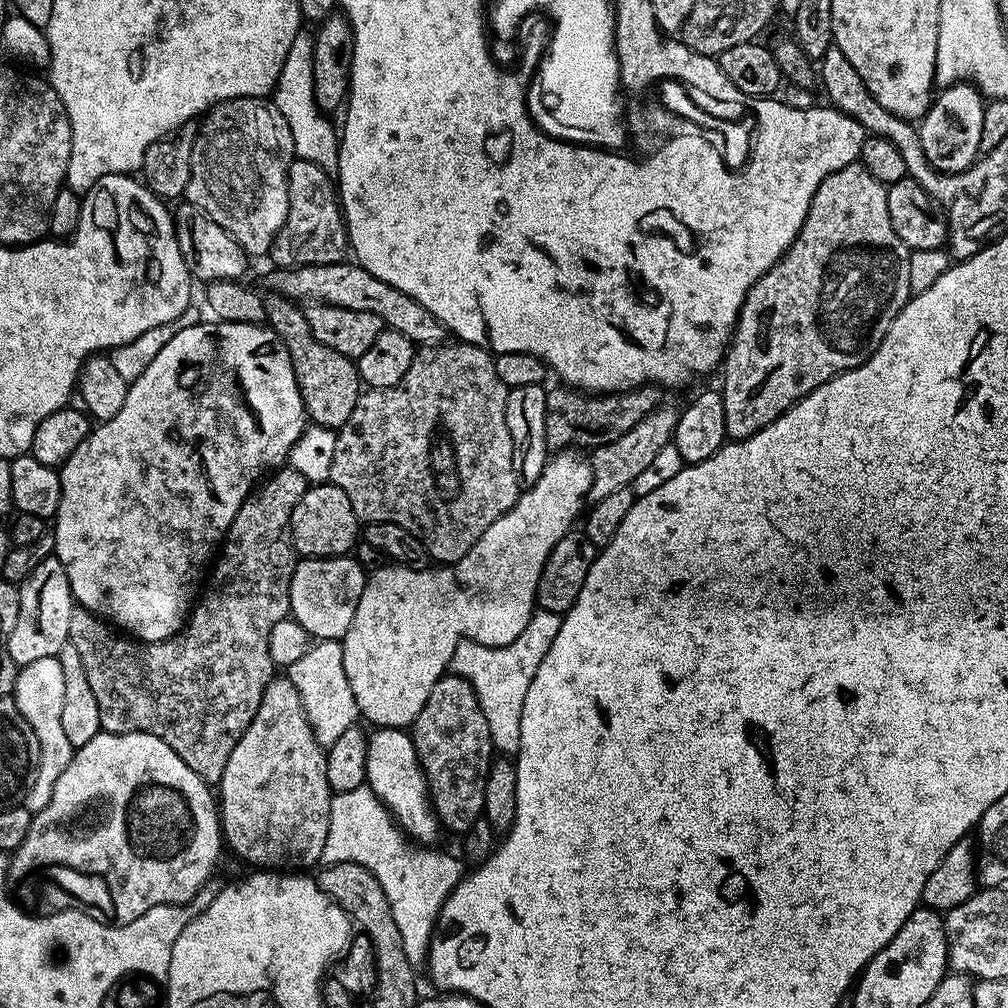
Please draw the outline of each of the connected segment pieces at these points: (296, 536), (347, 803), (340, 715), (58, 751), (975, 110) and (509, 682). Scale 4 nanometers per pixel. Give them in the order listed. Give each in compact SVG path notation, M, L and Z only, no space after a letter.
M331 482L314 484L302 494L302 502L294 506L292 515L292 547L304 558L323 558L326 556L346 556L358 544L358 521L350 498L338 490Z
M365 786L333 795L330 831L326 833L326 846L322 846L320 864L354 862L366 866L366 870L378 878L378 886L382 886L386 902L390 902L390 914L394 914L398 934L402 934L402 950L406 950L406 958L410 958L413 966L427 961L428 947L442 906L466 875L465 865L459 859L456 861L450 853L434 849L410 842L372 788Z
M316 640L286 670L286 678L298 690L306 718L314 730L314 738L327 750L346 730L357 723L358 709L354 702L354 690L346 682L346 666L342 666L343 643L339 640Z
M59 656L38 658L38 662L23 665L17 671L16 684L12 687L12 696L18 710L26 722L34 730L40 747L38 770L34 774L34 782L26 794L23 807L29 808L33 814L40 812L46 802L50 802L50 794L54 794L54 786L62 775L62 770L70 766L74 749L62 730L62 701L66 691L66 681L62 675L62 662Z
M971 82L951 84L935 97L918 124L920 148L940 172L961 172L981 155L982 114L986 100Z
M537 610L532 613L526 630L522 630L522 634L518 634L510 646L495 648L482 646L473 640L462 640L454 650L451 675L466 678L466 682L474 686L474 694L490 726L493 749L501 757L512 758L520 751L522 702L526 702L526 690L530 690L530 682L534 682L538 666L542 666L542 658L546 658L550 646L554 646L554 637L558 635L561 619L559 612Z

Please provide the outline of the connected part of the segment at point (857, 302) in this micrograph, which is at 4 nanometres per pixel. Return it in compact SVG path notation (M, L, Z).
M853 162L842 166L842 170L831 172L822 182L822 186L818 186L810 202L810 210L802 222L802 230L796 235L791 246L784 251L784 257L769 272L762 274L762 278L758 278L752 289L748 291L744 304L740 307L740 316L736 319L732 343L728 345L722 361L722 373L724 372L722 395L726 410L726 434L729 441L745 440L758 434L758 430L770 426L770 422L786 414L786 410L793 408L815 388L830 382L843 372L862 366L875 354L882 338L890 330L894 318L898 318L898 314L913 295L910 290L910 258L908 257L910 249L906 246L906 242L902 242L902 238L898 238L898 234L894 234L894 226L890 222L890 206L886 206L887 197L886 185L878 182L878 178L874 178L874 174L870 174L870 170L866 170L866 166L862 163Z

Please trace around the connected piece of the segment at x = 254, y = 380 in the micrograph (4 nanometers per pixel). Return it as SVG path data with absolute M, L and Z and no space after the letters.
M201 322L174 334L174 338L170 338L170 342L162 346L158 358L154 358L154 362L150 362L150 366L142 370L137 380L129 383L126 402L122 405L122 410L118 410L114 418L97 423L78 446L78 450L74 450L74 454L70 454L70 458L58 469L62 498L54 517L56 533L54 555L62 562L66 570L73 601L83 611L91 612L111 622L129 637L146 644L169 640L184 627L194 607L194 601L201 591L206 569L217 551L217 542L223 541L242 502L265 475L264 468L272 470L283 465L288 459L288 452L294 446L294 442L298 442L298 438L304 433L306 427L306 413L302 394L298 390L298 382L294 378L294 366L290 362L288 348L280 343L278 334L264 324L211 323Z

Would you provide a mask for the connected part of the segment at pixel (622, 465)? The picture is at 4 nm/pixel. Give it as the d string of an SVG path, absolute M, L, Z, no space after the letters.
M661 403L660 407L655 408L650 414L646 414L646 418L642 418L642 422L638 422L638 426L634 426L612 443L602 444L591 449L592 485L587 494L589 501L595 502L606 498L609 494L614 494L614 490L632 488L635 479L661 453L662 448L673 443L681 409L668 403Z

